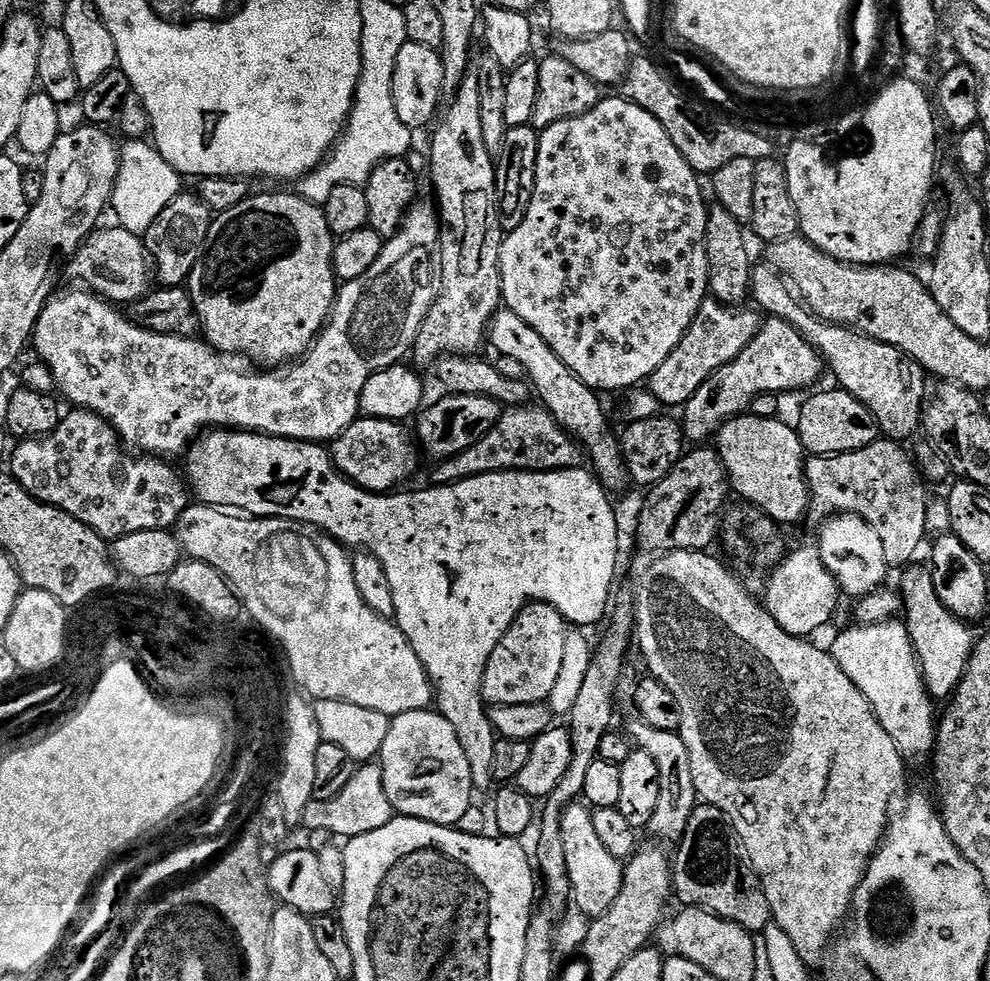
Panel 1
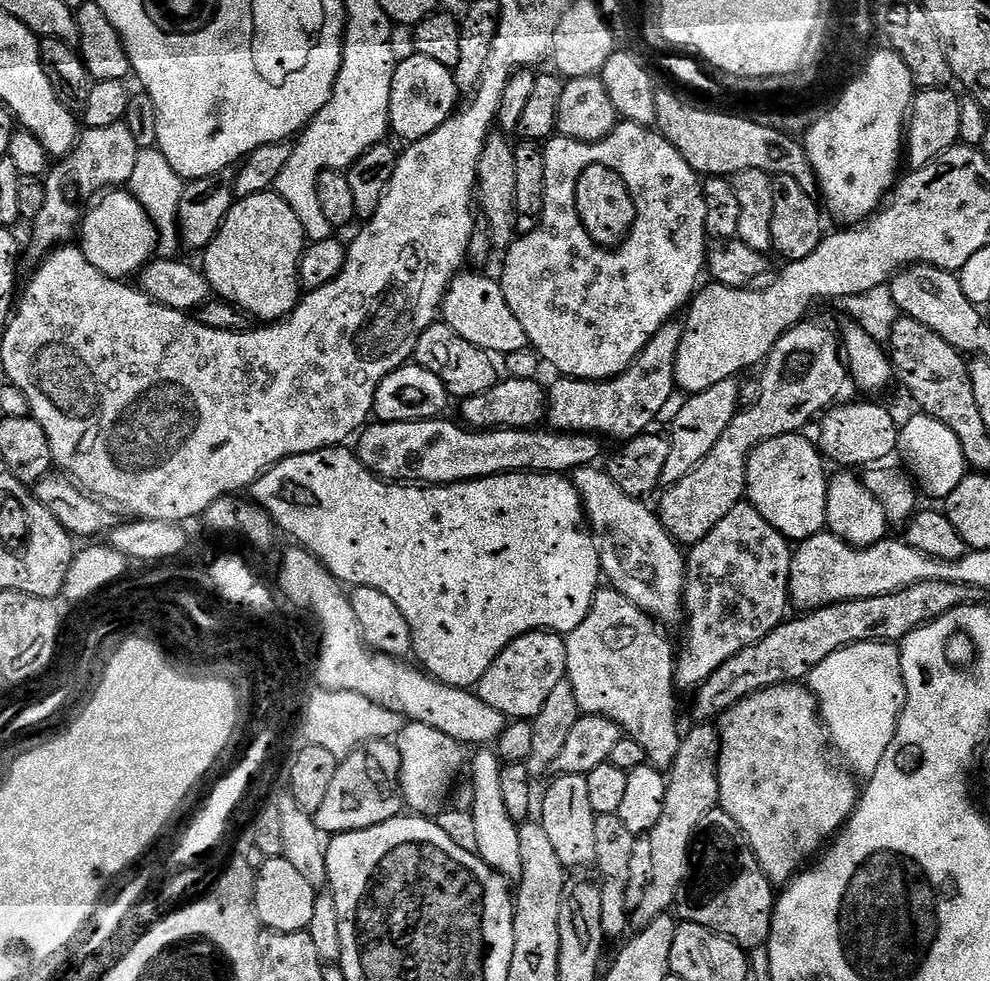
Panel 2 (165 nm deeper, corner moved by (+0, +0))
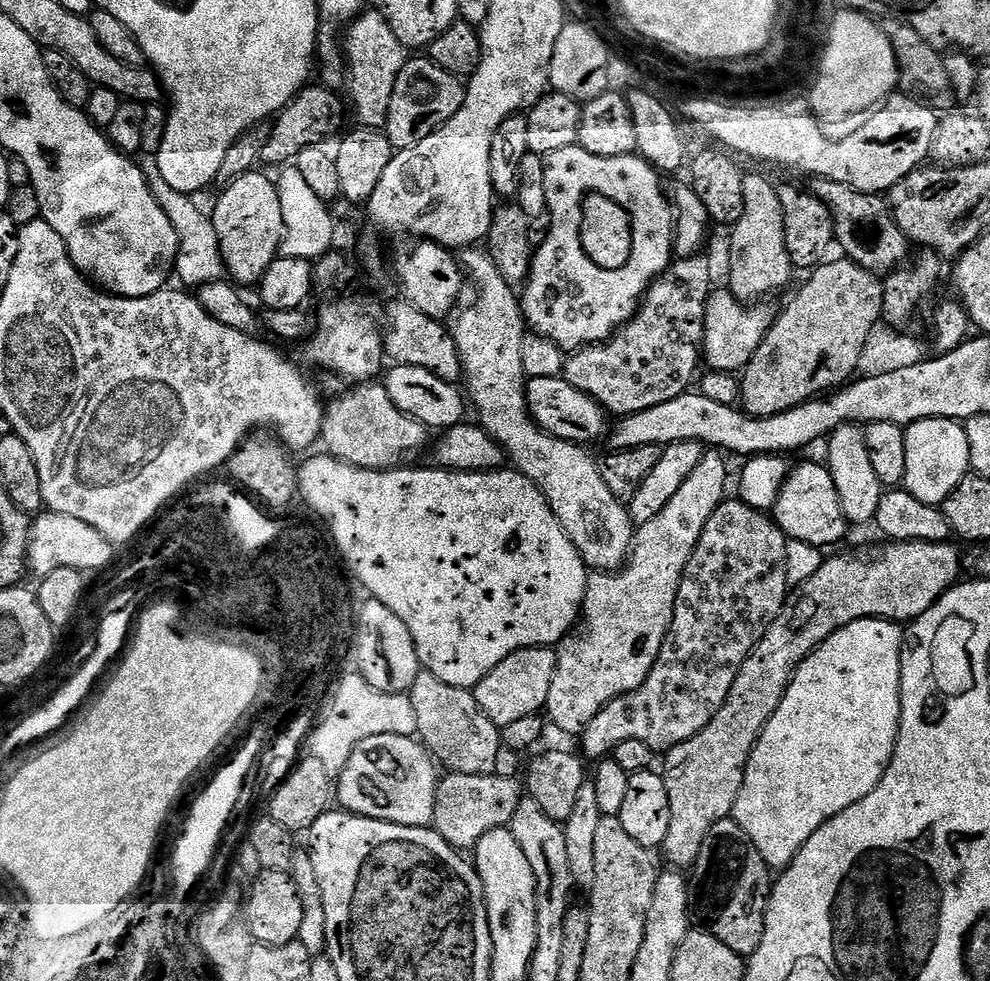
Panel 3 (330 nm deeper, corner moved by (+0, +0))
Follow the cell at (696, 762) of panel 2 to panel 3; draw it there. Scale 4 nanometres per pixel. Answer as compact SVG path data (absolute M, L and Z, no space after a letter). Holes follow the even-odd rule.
M902 540L884 542L881 548L857 556L832 556L829 560L827 557L810 578L789 591L782 614L774 618L770 630L766 630L758 646L742 662L742 670L738 670L738 678L734 678L722 710L694 738L674 746L666 754L672 767L663 773L670 798L670 830L666 830L662 853L672 863L669 865L691 869L698 854L702 854L706 834L718 822L731 817L744 785L748 759L774 710L778 710L800 663L814 649L822 647L826 638L856 620L891 620L904 626L926 614L961 579L960 552L954 545Z

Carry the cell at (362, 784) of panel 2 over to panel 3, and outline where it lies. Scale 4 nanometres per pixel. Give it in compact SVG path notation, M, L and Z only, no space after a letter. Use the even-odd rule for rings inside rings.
M374 734L366 742L358 742L346 770L338 777L338 804L343 811L353 812L356 816L365 816L371 820L385 820L391 824L401 824L411 828L427 828L434 818L436 801L437 765L427 748L419 739L402 734Z

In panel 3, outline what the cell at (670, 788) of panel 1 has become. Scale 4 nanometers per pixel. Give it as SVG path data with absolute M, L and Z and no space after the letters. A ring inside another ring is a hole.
M705 451L702 462L698 462L698 467L691 472L690 478L686 478L686 483L682 485L678 494L674 494L674 498L670 498L670 503L662 509L662 514L658 514L654 518L650 518L650 522L639 525L634 532L634 543L631 553L623 568L614 572L593 571L588 577L588 589L584 595L584 607L580 610L580 618L576 621L575 628L560 641L556 648L556 669L554 670L554 682L550 682L550 698L548 699L548 707L546 709L547 719L560 732L576 732L579 733L585 724L589 724L592 719L598 715L610 702L614 702L614 698L622 698L626 694L630 694L634 690L638 690L646 682L646 678L650 674L650 670L656 664L658 654L662 650L662 642L668 636L668 627L672 625L674 618L674 606L678 598L678 590L682 582L682 574L686 570L686 566L690 562L690 558L694 554L694 546L698 546L698 538L702 538L702 530L706 530L706 522L710 522L710 514L714 514L714 510L718 510L718 506L724 503L728 488L728 468L724 465L725 457L719 451Z

